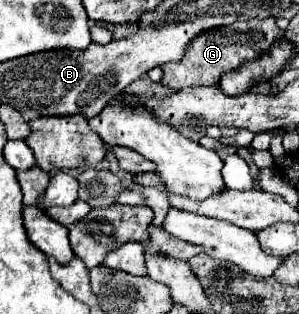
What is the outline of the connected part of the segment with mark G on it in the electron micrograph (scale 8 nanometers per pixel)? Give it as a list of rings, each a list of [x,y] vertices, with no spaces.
[[[253,18],[247,22],[235,22],[225,28],[215,28],[209,32],[203,32],[193,40],[189,50],[179,62],[169,62],[163,68],[163,80],[161,84],[171,90],[181,90],[187,86],[213,86],[219,84],[221,76],[241,68],[243,64],[257,60],[265,52],[269,52],[271,44],[283,36],[283,30],[277,28],[275,18]]]

